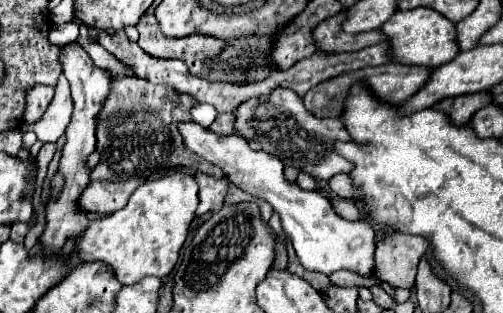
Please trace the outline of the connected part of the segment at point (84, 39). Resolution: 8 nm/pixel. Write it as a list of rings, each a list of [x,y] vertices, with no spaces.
[[[81,23],[79,28],[79,38],[77,38],[77,42],[85,48],[85,52],[95,60],[95,64],[99,66],[99,68],[107,68],[107,70],[111,70],[111,72],[115,72],[115,74],[133,74],[133,70],[129,68],[129,66],[125,66],[125,64],[121,64],[115,56],[111,56],[103,46],[99,46],[95,40],[91,40],[91,34],[89,34],[89,30],[87,30],[87,26]]]

